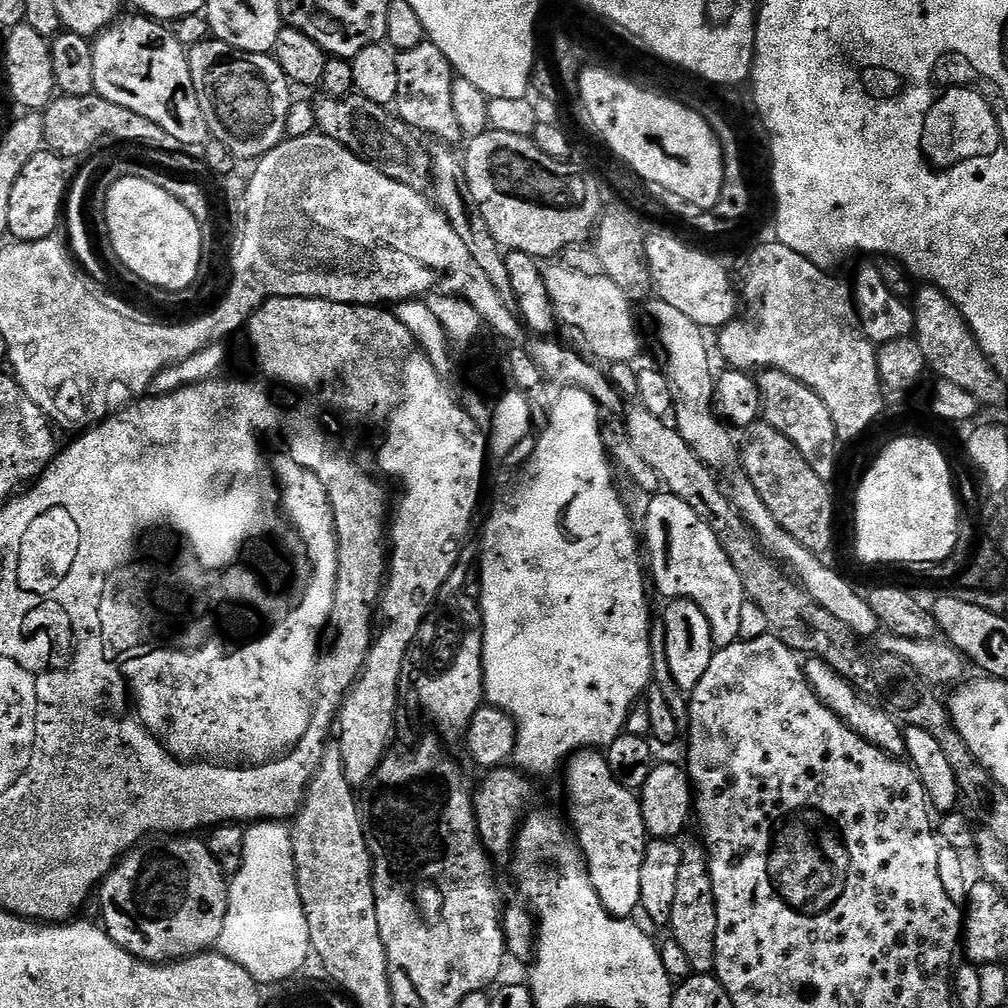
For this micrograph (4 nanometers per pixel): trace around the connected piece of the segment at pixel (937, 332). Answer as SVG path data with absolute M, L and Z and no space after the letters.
M920 286L916 301L911 301L910 307L916 315L914 338L922 346L929 369L933 373L936 371L940 380L962 386L962 390L966 390L966 394L973 396L981 405L998 403L1004 396L1005 381L1000 379L1000 373L980 349L972 328L964 321L964 315L957 310L954 302L950 302L948 295L935 286Z

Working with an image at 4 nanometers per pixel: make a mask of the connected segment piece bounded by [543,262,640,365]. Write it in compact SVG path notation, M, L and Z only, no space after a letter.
M563 263L549 264L552 265L543 269L543 275L557 321L581 332L593 352L600 359L608 360L609 365L636 362L640 356L640 332L636 329L636 316L632 313L633 301L628 299L627 294L618 290L618 286L614 286L606 275L589 278L564 267Z

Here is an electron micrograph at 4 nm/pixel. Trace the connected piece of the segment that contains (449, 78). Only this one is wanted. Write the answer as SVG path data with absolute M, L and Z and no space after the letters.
M425 38L420 45L413 49L405 52L397 51L396 61L398 62L398 94L394 105L395 115L399 116L409 128L417 133L429 132L430 135L436 136L432 138L437 141L449 146L455 145L455 140L461 139L462 133L458 126L458 118L454 115L454 101L452 101L454 69L446 58L446 54L442 54L442 50L438 50L438 46L434 46L431 40Z

